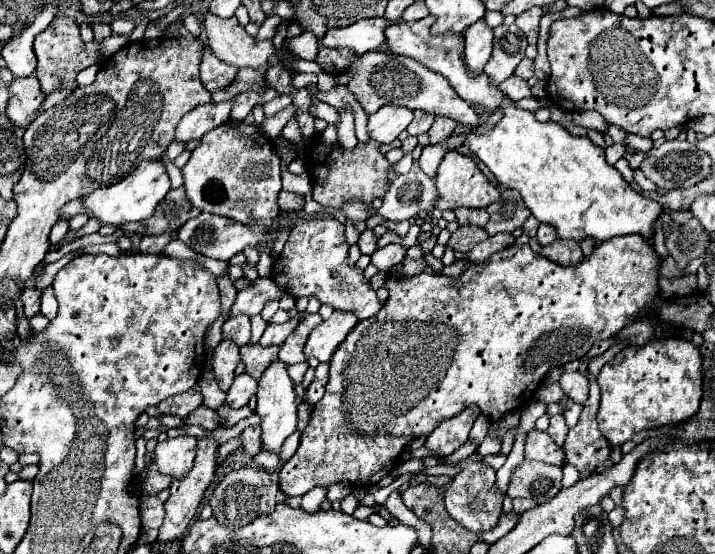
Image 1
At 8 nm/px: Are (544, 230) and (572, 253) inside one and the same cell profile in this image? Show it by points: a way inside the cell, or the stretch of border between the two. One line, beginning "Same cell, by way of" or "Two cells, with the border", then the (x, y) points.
Two cells, with the border (536, 237), (541, 245), (550, 245), (551, 243), (554, 243), (556, 242), (556, 240), (558, 240)

